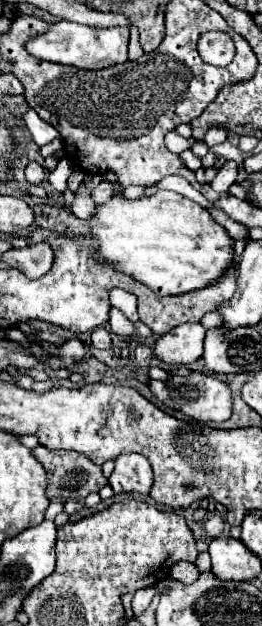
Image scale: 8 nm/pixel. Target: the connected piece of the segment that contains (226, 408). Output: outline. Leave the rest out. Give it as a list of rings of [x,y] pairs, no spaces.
[[[200,371],[190,373],[188,377],[170,377],[166,381],[150,381],[150,391],[170,409],[184,413],[190,419],[208,423],[208,421],[226,421],[232,415],[232,391],[230,385],[214,375],[206,375]]]

